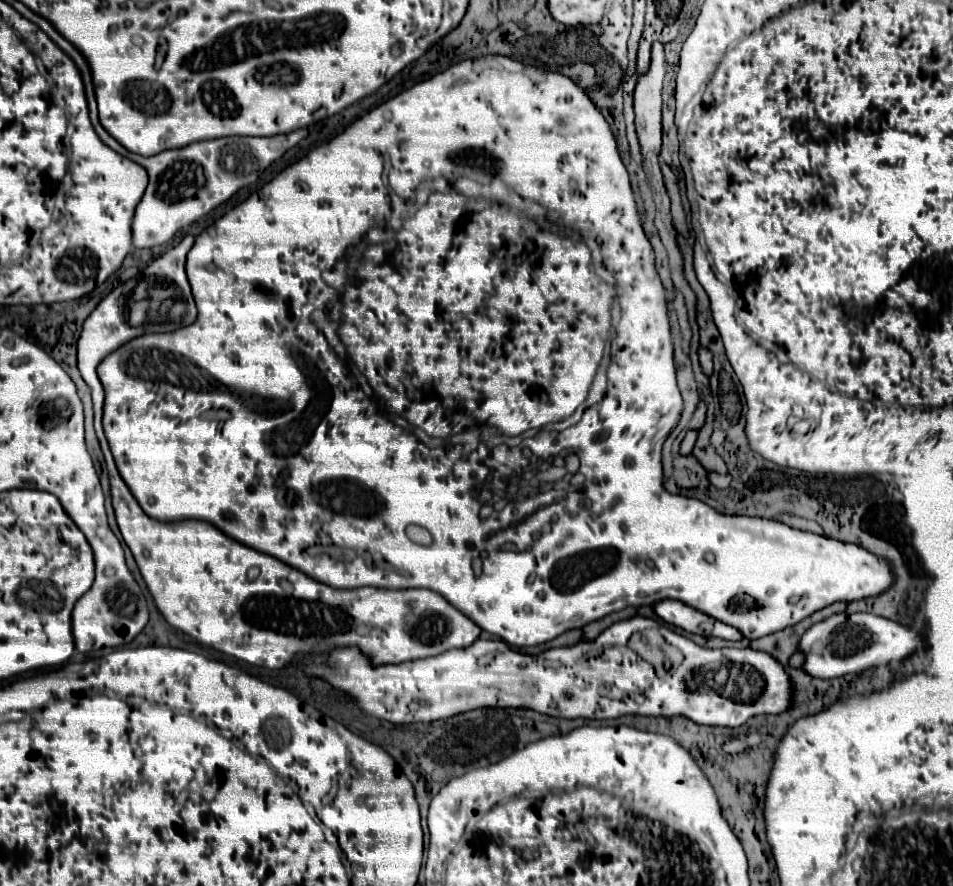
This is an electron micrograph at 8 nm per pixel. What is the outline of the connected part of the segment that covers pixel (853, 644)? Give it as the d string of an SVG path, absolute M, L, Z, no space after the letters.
M833 614L805 632L799 640L799 648L805 654L803 668L813 678L839 678L851 672L861 672L873 666L887 664L891 660L901 660L923 648L923 638L911 628L901 626L893 620L875 614Z

